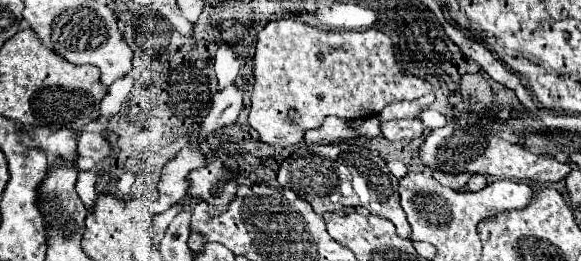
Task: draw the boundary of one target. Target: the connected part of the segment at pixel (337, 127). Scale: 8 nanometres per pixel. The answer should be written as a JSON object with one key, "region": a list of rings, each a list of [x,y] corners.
{"region":[[[328,116],[318,130],[310,130],[304,136],[308,144],[334,144],[334,142],[344,142],[352,138],[358,138],[358,132],[352,130],[346,120],[336,116]]]}

